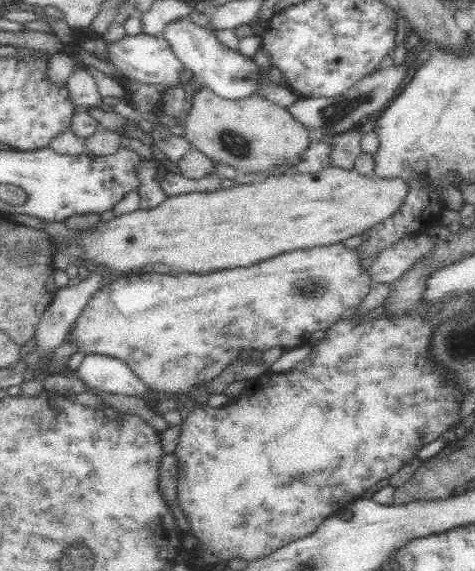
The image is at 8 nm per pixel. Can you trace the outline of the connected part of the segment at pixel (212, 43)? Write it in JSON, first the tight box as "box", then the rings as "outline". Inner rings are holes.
{"box":[162,17,269,101],"outline":[[[189,17],[168,23],[162,34],[172,47],[177,60],[185,66],[185,70],[191,71],[201,84],[222,99],[235,101],[235,99],[249,99],[253,95],[259,97],[259,85],[263,79],[268,79],[269,71],[261,70],[251,57],[245,57],[240,51],[231,50],[223,45],[214,34],[194,24]]]}

